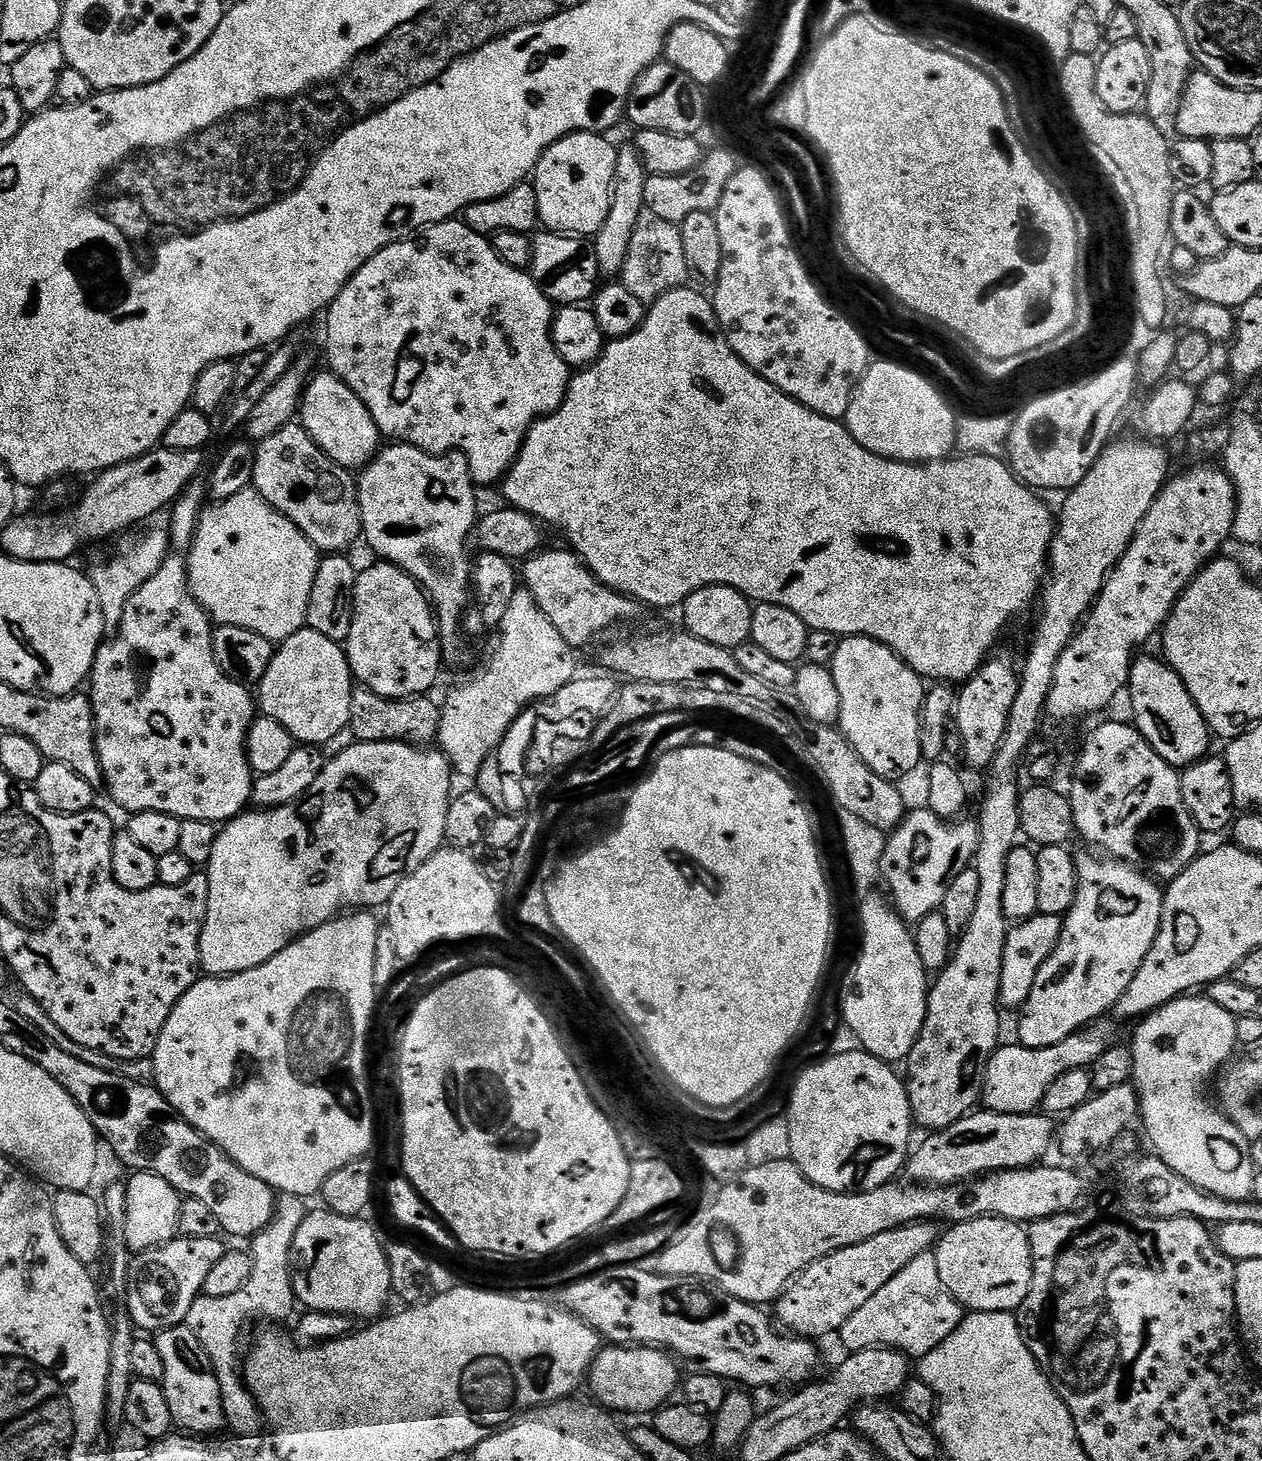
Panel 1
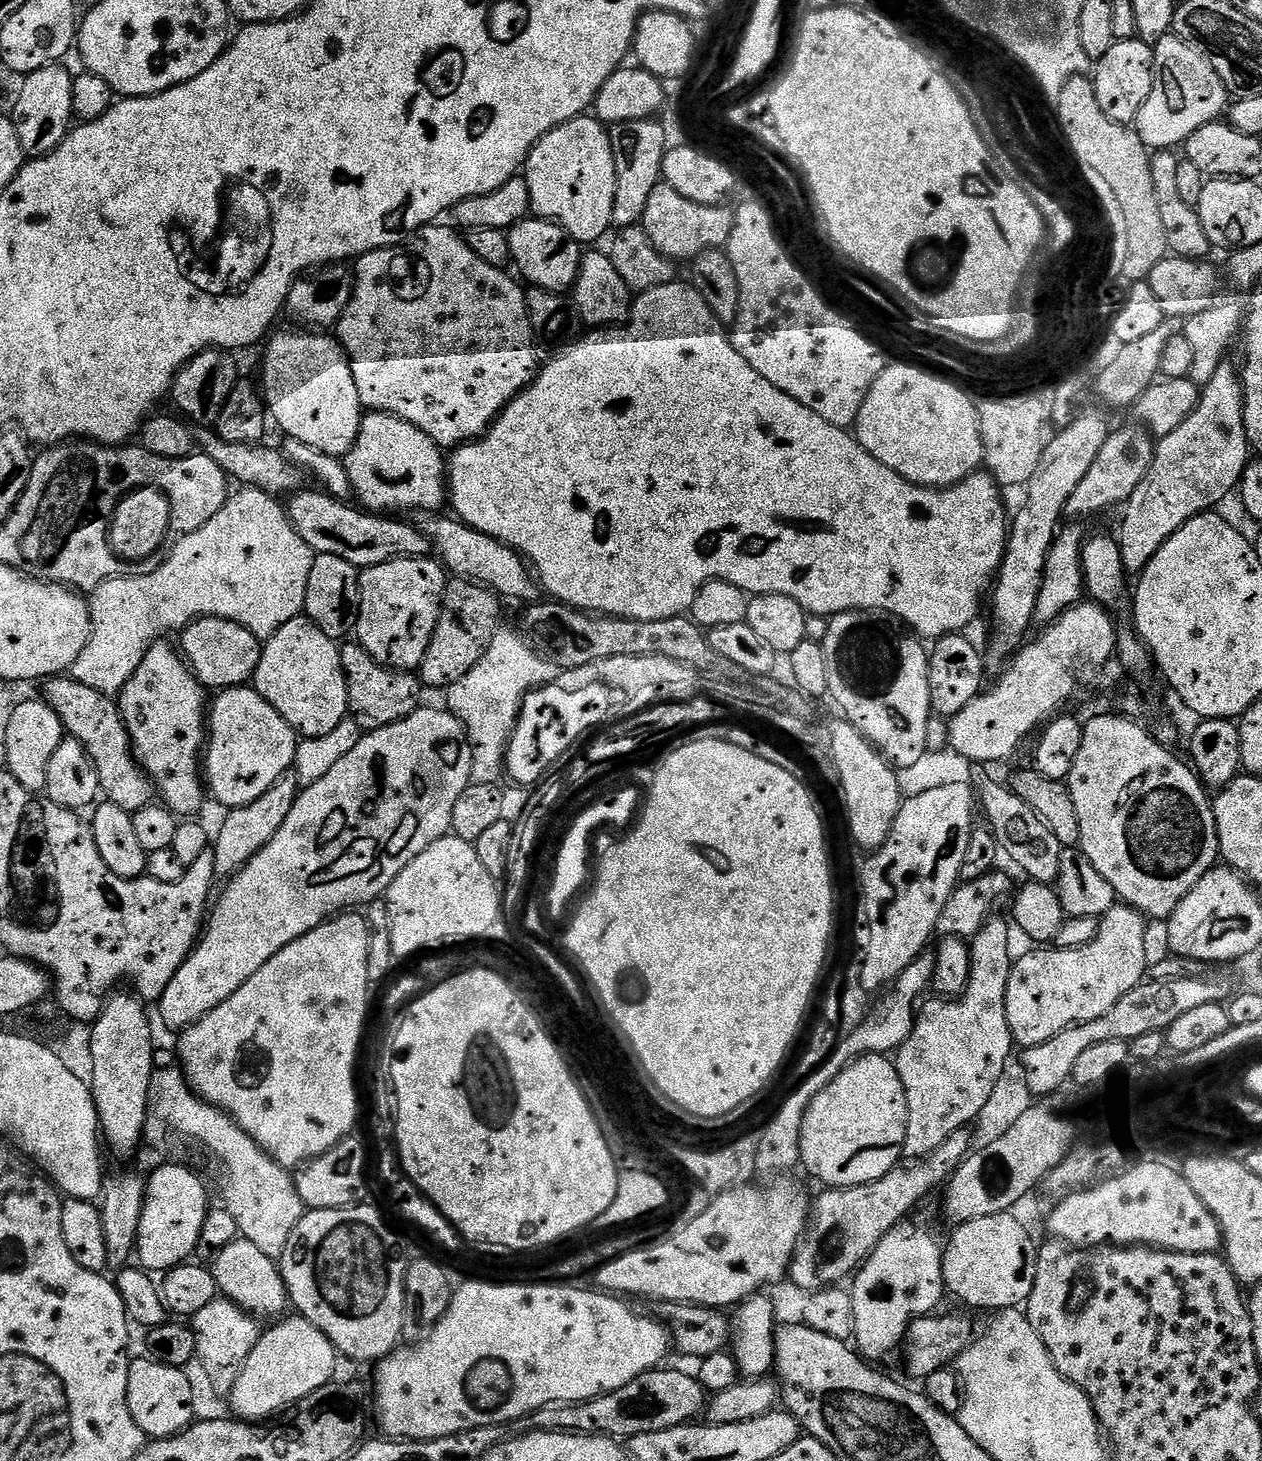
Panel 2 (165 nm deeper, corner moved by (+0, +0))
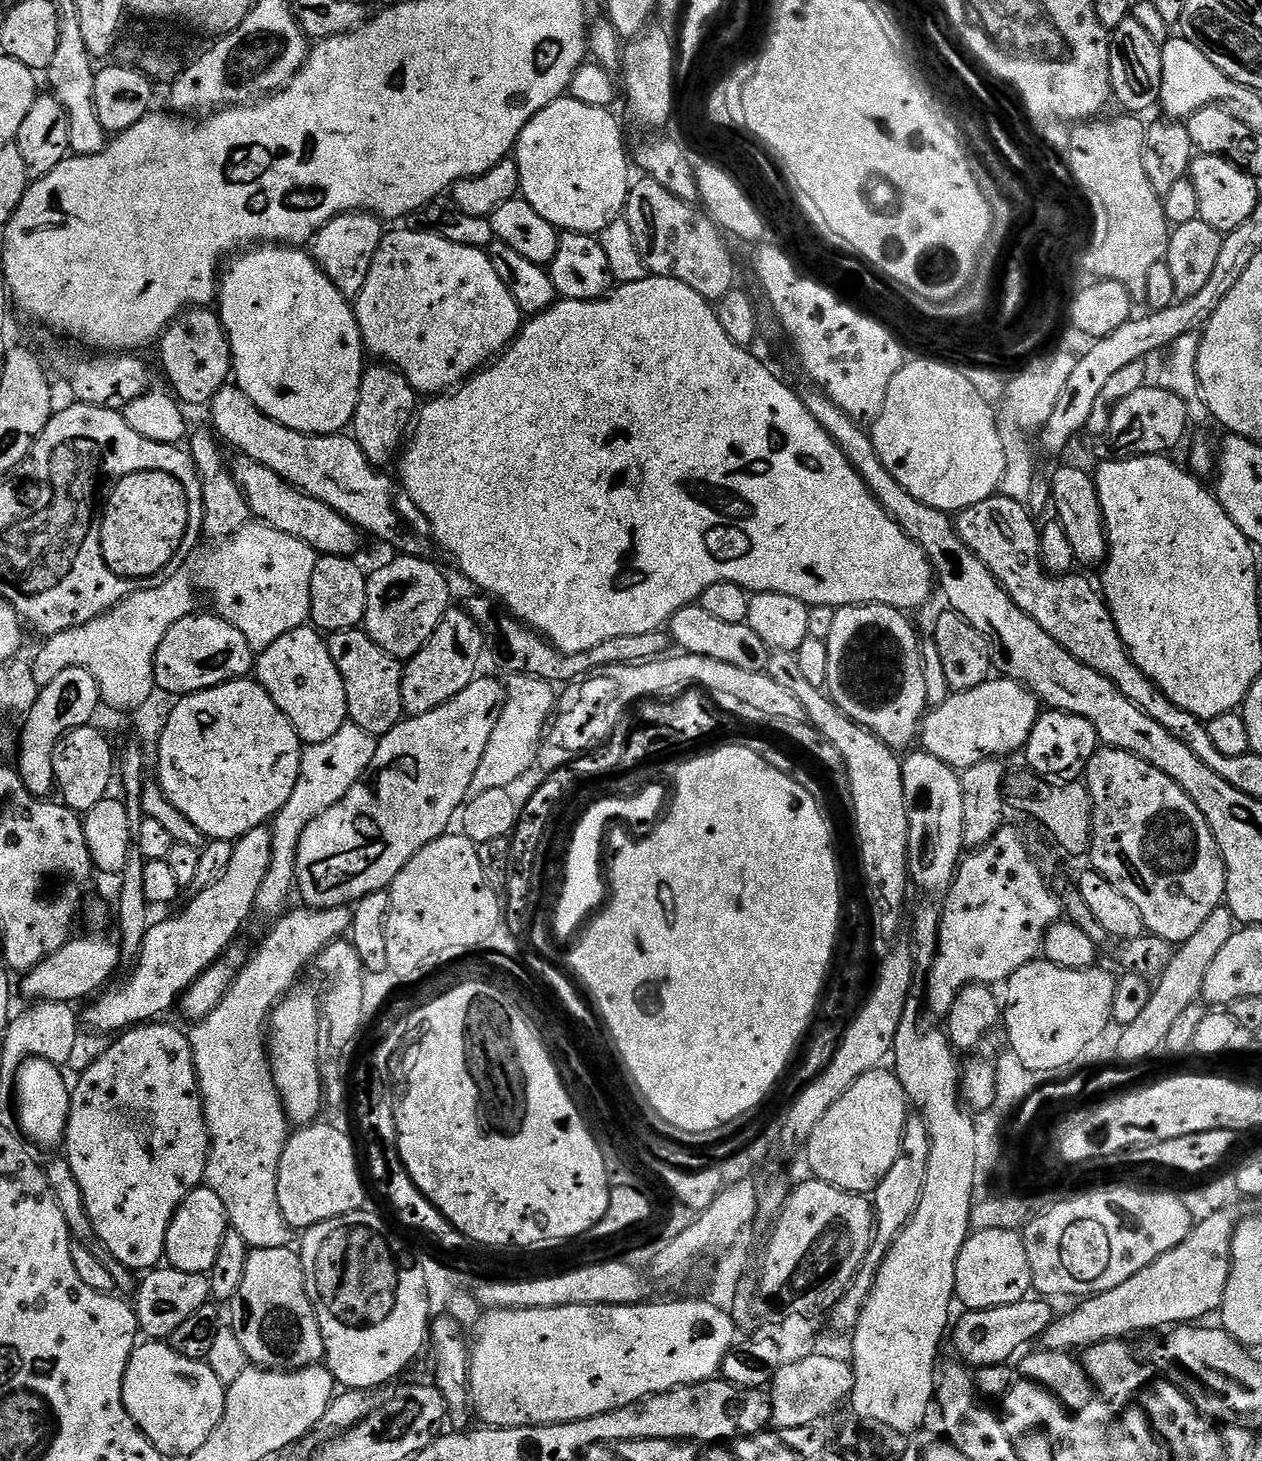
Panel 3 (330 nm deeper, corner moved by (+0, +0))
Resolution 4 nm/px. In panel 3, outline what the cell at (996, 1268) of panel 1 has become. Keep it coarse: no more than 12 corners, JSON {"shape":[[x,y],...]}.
{"shape":[[973,1231],[956,1263],[968,1310],[1033,1291],[1020,1232]]}

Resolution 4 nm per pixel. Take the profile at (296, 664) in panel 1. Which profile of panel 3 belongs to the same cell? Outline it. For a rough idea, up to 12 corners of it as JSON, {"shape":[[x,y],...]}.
{"shape":[[315,627],[254,660],[305,745],[349,723],[346,686]]}

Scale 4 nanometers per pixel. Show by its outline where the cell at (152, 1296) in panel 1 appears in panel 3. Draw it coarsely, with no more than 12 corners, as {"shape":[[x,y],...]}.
{"shape":[[254,1248],[232,1333],[258,1368],[324,1360],[299,1251]]}

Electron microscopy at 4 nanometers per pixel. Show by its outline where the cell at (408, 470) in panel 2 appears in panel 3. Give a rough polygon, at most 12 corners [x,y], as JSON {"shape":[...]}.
{"shape":[[365,367],[350,432],[372,465],[397,459],[418,394]]}

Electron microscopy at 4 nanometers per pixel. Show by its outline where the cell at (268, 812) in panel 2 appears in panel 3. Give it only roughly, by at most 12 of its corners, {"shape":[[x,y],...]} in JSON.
{"shape":[[271,827],[149,927],[128,981],[82,1012],[120,1034],[175,1009],[233,947],[266,882]]}

